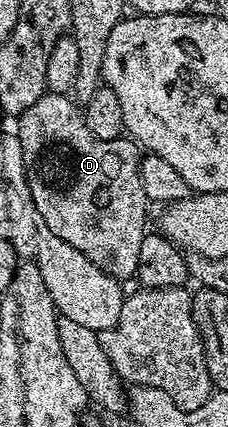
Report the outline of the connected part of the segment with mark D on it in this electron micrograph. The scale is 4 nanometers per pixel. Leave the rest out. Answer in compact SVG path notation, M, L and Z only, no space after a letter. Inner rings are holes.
M47 93L17 120L16 134L22 146L22 164L26 170L28 189L36 210L44 217L44 225L68 241L72 249L80 249L94 263L106 268L119 281L133 280L138 274L140 241L148 234L144 185L140 185L140 147L129 137L98 139L88 129L83 108L66 93Z

